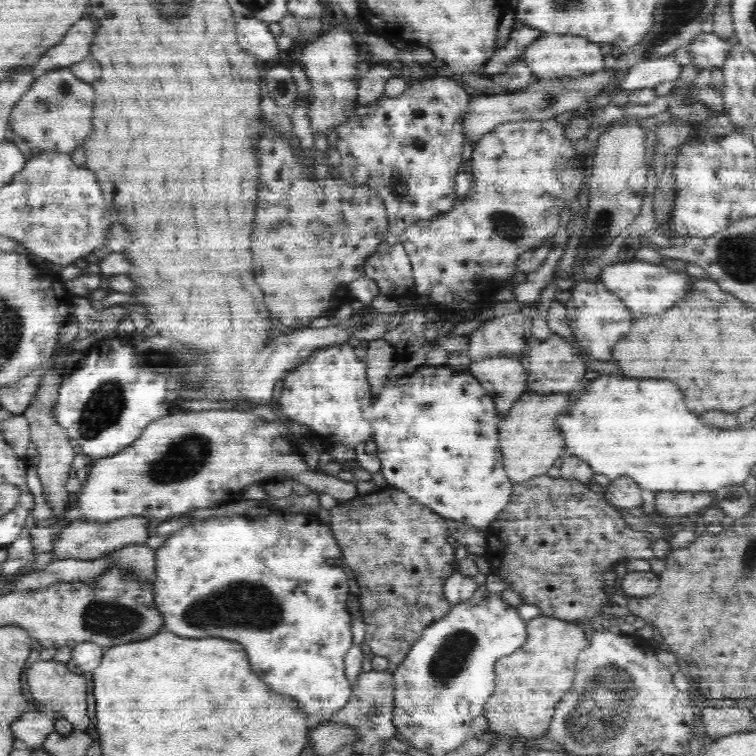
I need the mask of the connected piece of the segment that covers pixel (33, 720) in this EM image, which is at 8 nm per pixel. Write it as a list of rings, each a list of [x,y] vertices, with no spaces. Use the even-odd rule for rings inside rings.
[[[44,709],[23,712],[11,724],[11,731],[18,740],[26,742],[28,749],[34,750],[45,747],[50,733],[55,732],[56,716]]]

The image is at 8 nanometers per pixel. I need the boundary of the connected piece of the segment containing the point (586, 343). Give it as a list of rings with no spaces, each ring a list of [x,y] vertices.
[[[600,280],[583,281],[570,291],[571,297],[563,305],[568,312],[566,318],[572,334],[580,342],[580,347],[586,348],[590,358],[610,362],[612,360],[612,348],[624,336],[628,336],[628,328],[632,328],[632,316],[630,316],[628,308],[620,300],[616,300],[616,296],[612,296],[612,291],[606,289]]]

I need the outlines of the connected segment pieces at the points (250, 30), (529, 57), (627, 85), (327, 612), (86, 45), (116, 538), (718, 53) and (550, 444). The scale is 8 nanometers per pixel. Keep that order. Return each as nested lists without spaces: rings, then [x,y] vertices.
[[[244,18],[236,24],[236,36],[240,46],[262,61],[272,60],[280,52],[268,25],[269,23],[260,22],[256,18]]]
[[[548,32],[535,42],[532,42],[522,56],[526,66],[530,68],[536,79],[545,78],[558,80],[558,78],[577,78],[590,76],[594,72],[604,70],[604,57],[606,49],[596,42],[588,41],[585,37],[564,35],[562,33]]]
[[[674,54],[662,58],[647,58],[638,61],[628,71],[619,84],[621,90],[628,93],[641,88],[655,88],[662,82],[676,80],[682,74],[683,66],[676,61]]]
[[[273,508],[268,516],[244,517],[226,516],[194,521],[188,526],[167,536],[164,544],[156,549],[156,576],[152,581],[155,607],[161,612],[164,626],[176,636],[222,636],[224,640],[240,640],[248,648],[248,660],[252,660],[252,672],[272,688],[272,692],[284,692],[296,696],[295,703],[306,712],[311,720],[325,718],[332,720],[351,696],[351,686],[346,680],[344,660],[352,648],[352,619],[346,608],[348,598],[348,571],[342,563],[342,549],[335,539],[332,527],[322,513],[290,511]]]
[[[78,20],[68,30],[68,36],[64,36],[56,46],[48,48],[48,52],[42,55],[40,62],[32,66],[34,78],[38,79],[48,71],[70,67],[90,56],[94,34],[96,34],[96,24],[92,24],[92,20]]]
[[[127,517],[109,522],[71,521],[64,526],[56,540],[52,540],[51,550],[53,560],[62,558],[77,558],[78,560],[92,560],[100,558],[104,552],[112,552],[116,548],[122,548],[134,543],[146,543],[152,535],[154,525],[146,517]]]
[[[703,33],[696,36],[687,48],[692,64],[700,71],[723,68],[726,56],[731,52],[728,41],[712,33]]]
[[[524,394],[512,405],[510,412],[499,425],[499,448],[502,454],[503,467],[508,478],[513,484],[522,484],[524,480],[532,480],[534,476],[547,475],[548,470],[554,466],[558,458],[563,458],[566,444],[560,426],[556,425],[556,416],[562,412],[562,404],[566,410],[566,404],[572,404],[566,394]]]

